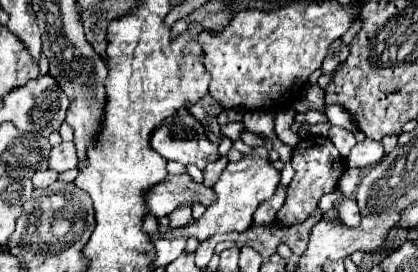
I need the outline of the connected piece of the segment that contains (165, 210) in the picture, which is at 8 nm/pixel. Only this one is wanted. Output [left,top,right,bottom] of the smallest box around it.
[144,174,216,218]

